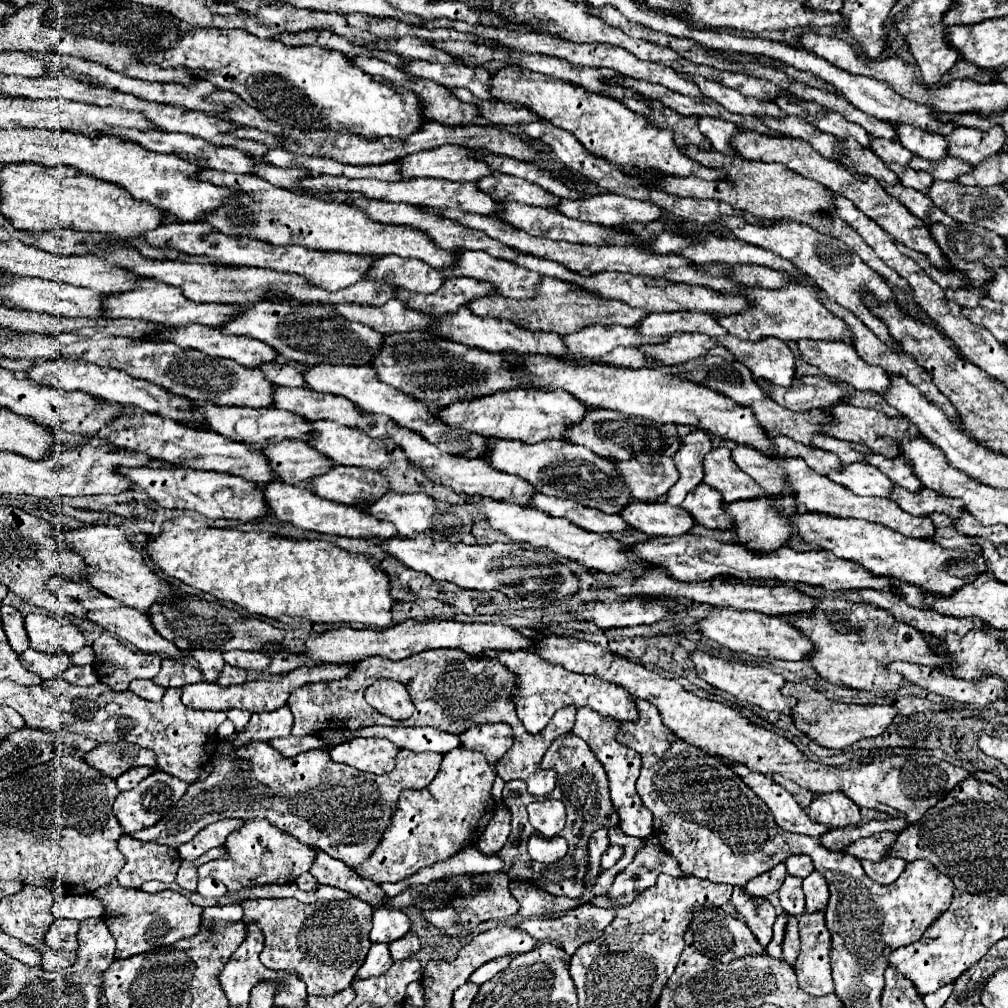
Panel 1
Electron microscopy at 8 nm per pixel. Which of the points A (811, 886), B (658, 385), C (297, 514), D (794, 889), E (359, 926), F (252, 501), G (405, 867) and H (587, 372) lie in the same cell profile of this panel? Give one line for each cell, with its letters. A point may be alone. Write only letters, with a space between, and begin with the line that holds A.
A
B H
C
D
E
F
G

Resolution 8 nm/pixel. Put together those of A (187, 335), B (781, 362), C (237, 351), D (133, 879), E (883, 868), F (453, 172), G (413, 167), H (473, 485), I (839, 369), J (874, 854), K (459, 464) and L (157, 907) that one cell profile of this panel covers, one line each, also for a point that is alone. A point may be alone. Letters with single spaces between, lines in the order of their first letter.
A C
B
D
E
F G
H K
I
J
L

